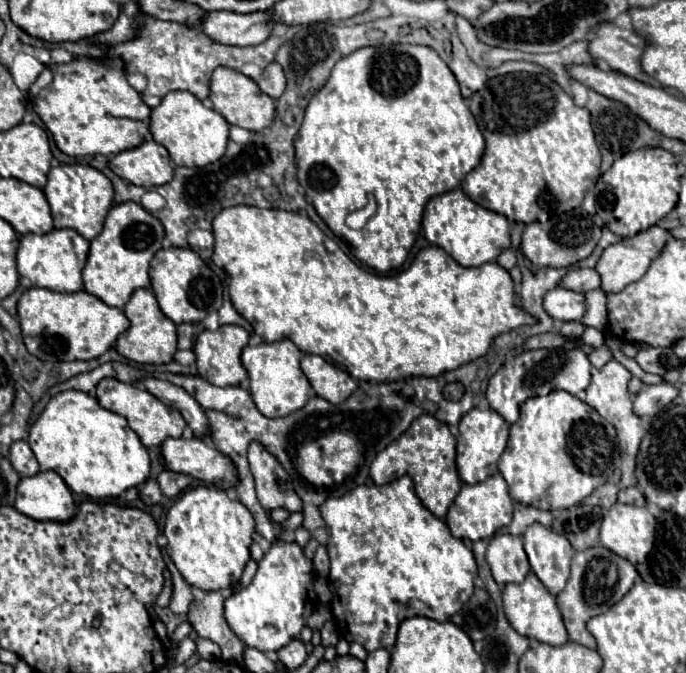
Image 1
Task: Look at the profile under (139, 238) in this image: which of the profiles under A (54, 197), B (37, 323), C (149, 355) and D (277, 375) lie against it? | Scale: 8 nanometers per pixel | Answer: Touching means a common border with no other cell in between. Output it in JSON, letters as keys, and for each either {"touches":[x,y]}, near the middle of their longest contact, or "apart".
{"A":{"touches":[103,222]},"B":{"touches":[102,300]},"C":{"touches":[132,293]},"D":"apart"}

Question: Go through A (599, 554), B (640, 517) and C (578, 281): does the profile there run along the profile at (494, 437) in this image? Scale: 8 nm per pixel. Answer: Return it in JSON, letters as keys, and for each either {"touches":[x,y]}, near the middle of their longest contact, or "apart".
{"A":"apart","B":"apart","C":"apart"}

